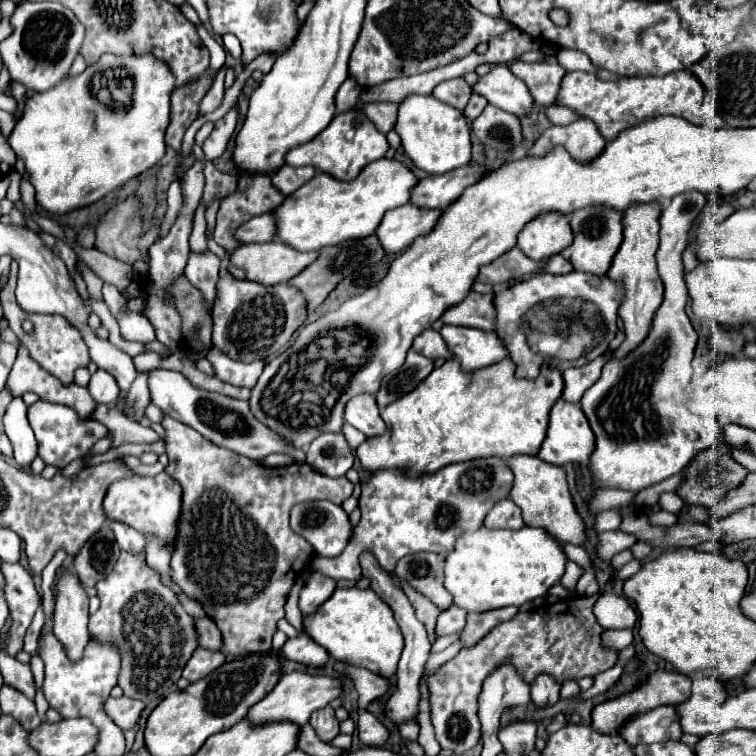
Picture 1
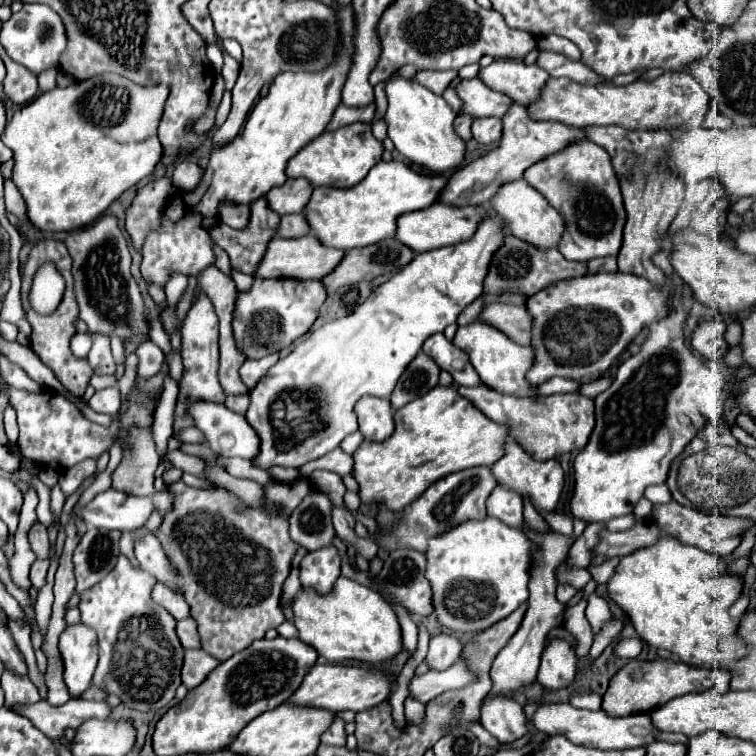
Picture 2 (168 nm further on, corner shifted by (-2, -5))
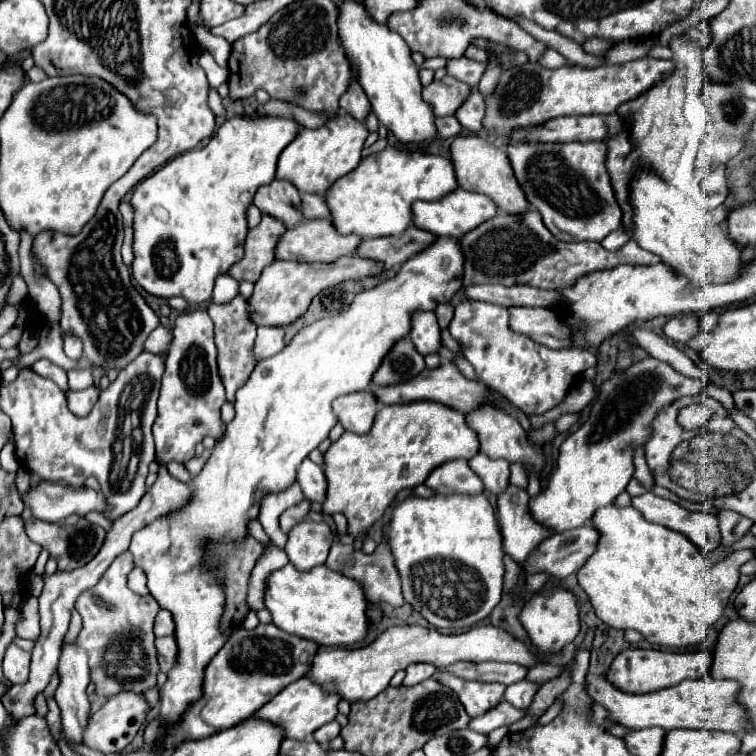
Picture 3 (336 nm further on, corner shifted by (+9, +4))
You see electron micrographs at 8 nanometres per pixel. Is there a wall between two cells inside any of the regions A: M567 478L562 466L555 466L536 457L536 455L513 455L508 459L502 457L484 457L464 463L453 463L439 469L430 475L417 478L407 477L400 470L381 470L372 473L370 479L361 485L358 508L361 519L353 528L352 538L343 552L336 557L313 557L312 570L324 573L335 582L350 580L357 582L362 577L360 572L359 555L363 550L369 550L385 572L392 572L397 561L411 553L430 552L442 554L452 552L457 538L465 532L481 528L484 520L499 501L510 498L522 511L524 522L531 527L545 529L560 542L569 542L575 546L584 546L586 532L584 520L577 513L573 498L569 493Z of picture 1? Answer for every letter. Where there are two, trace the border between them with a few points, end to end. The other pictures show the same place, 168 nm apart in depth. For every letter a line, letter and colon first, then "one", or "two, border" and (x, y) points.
A: two, border (504, 459), (513, 478), (508, 491), (509, 497)

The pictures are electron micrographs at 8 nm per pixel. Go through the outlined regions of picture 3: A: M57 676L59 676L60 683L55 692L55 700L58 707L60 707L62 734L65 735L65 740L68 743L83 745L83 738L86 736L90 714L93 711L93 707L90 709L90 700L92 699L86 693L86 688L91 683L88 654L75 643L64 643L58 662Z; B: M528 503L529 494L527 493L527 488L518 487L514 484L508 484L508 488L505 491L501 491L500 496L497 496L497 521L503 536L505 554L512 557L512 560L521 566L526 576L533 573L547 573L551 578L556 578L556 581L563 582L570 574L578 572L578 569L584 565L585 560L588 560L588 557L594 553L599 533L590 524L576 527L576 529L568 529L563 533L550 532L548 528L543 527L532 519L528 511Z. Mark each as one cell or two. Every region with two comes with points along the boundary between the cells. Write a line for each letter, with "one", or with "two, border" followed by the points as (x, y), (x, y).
A: one
B: two, border (554, 533), (545, 538), (525, 558), (522, 565)

